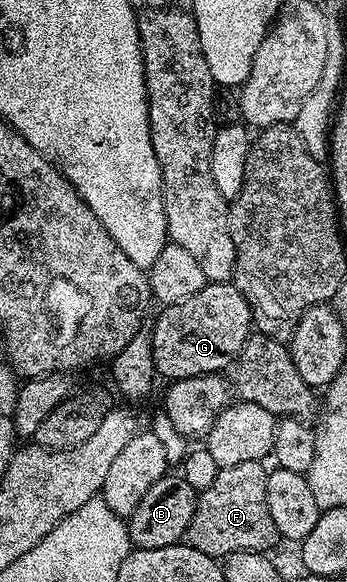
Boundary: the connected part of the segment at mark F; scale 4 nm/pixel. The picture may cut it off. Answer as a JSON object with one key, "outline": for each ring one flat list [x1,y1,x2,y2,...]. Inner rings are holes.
{"outline":[[259,461,235,463,218,468,213,481,197,495,197,506,189,524,187,543,203,555,224,559,230,553,248,551,265,553,269,551,279,534,271,511,267,511,266,466]]}

